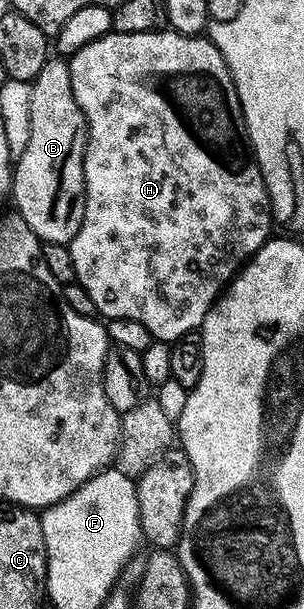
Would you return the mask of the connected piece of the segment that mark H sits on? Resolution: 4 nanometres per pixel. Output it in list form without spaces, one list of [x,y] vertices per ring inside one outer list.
[[[112,30],[106,36],[97,38],[97,42],[89,42],[89,46],[77,50],[77,54],[70,57],[69,63],[73,98],[77,106],[81,106],[87,123],[87,149],[83,155],[85,214],[69,245],[75,280],[92,298],[100,317],[107,320],[133,318],[133,322],[141,322],[141,326],[145,326],[145,330],[149,330],[156,341],[180,340],[182,336],[202,329],[208,310],[215,305],[235,273],[254,256],[262,244],[267,243],[273,229],[271,199],[267,196],[259,163],[255,161],[247,142],[243,111],[225,58],[221,58],[215,43],[203,34],[186,36],[170,30],[121,34]]]

